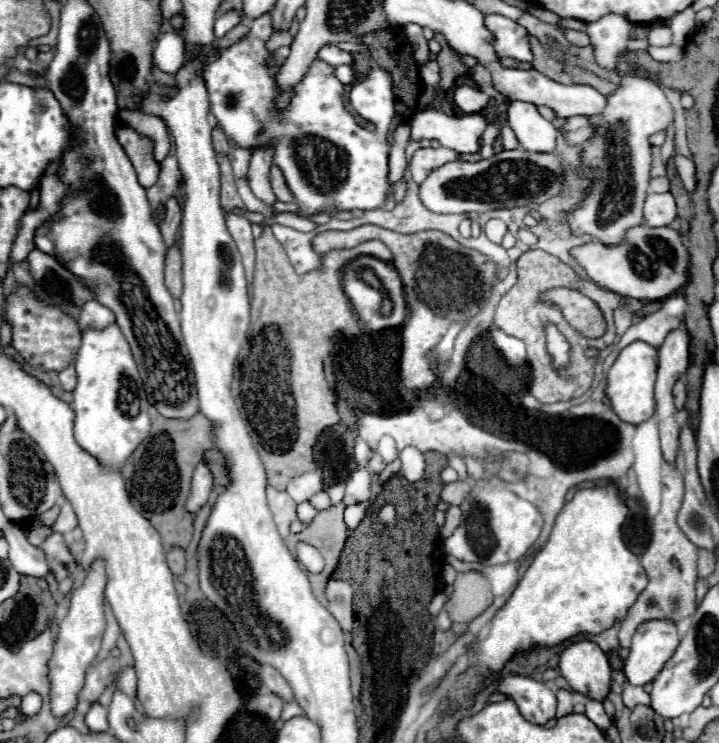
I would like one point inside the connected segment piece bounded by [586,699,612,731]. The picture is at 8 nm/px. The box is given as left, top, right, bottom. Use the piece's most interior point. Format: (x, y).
(595, 712)

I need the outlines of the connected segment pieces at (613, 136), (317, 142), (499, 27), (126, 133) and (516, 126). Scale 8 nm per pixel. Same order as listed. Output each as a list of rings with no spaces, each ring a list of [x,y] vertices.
[[[624,75],[620,87],[608,97],[608,105],[600,115],[590,117],[594,125],[592,139],[582,149],[582,159],[588,165],[586,175],[594,181],[590,195],[570,213],[568,223],[576,235],[592,235],[604,245],[616,245],[624,239],[630,227],[644,221],[642,205],[650,183],[650,143],[648,137],[674,121],[674,109],[668,103],[662,87],[638,75]]]
[[[264,13],[262,17],[252,21],[250,33],[224,49],[218,57],[218,61],[212,61],[204,65],[202,77],[206,81],[208,97],[210,97],[210,113],[214,113],[218,125],[222,127],[224,135],[238,143],[238,147],[246,149],[260,149],[260,147],[272,147],[274,149],[274,165],[280,167],[288,189],[292,191],[298,211],[304,217],[316,215],[316,213],[330,213],[330,211],[370,211],[380,209],[386,203],[386,195],[390,191],[388,183],[388,131],[395,115],[395,97],[392,93],[392,79],[382,69],[372,69],[368,75],[358,79],[350,91],[350,107],[356,111],[362,119],[370,121],[375,131],[368,131],[362,125],[356,123],[354,115],[346,111],[342,101],[342,83],[334,75],[334,65],[324,63],[322,59],[314,59],[302,77],[302,81],[292,89],[292,99],[286,107],[276,107],[276,97],[280,95],[276,75],[280,71],[280,65],[270,59],[270,51],[266,49],[266,41],[274,33],[270,13]]]
[[[486,15],[486,27],[494,35],[494,49],[498,51],[500,57],[514,57],[518,61],[532,59],[532,51],[530,51],[530,43],[528,43],[530,35],[522,25],[518,25],[516,21],[512,21],[508,17],[502,17],[502,15]]]
[[[122,123],[116,127],[116,137],[118,143],[124,147],[128,159],[132,161],[140,185],[152,187],[158,181],[158,173],[160,173],[160,165],[152,157],[152,141],[138,135],[134,129]]]
[[[510,101],[508,123],[522,149],[534,153],[552,153],[556,147],[556,127],[538,113],[538,107],[524,101]]]

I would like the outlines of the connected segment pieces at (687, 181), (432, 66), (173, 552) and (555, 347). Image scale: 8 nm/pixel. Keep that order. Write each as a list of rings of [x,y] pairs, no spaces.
[[[676,155],[674,157],[674,167],[676,167],[676,173],[678,177],[682,179],[684,187],[688,193],[694,191],[696,187],[696,177],[694,177],[694,161],[690,157],[682,157],[682,155]]]
[[[428,61],[420,67],[420,77],[424,81],[424,85],[430,85],[434,87],[438,81],[440,81],[440,67],[436,61]]]
[[[172,547],[168,551],[168,565],[174,569],[174,575],[180,577],[186,571],[186,553],[182,547]]]
[[[552,325],[546,327],[546,343],[548,343],[548,351],[550,351],[554,363],[556,363],[558,367],[566,367],[566,365],[568,365],[568,359],[570,359],[570,357],[568,357],[570,345],[568,345],[568,341],[562,337],[562,333],[560,333],[556,327],[552,327]]]

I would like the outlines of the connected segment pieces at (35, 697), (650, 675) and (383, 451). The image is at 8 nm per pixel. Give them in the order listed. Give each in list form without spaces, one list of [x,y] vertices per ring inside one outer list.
[[[30,693],[30,695],[24,695],[22,697],[22,713],[26,715],[26,717],[32,717],[32,715],[36,715],[38,711],[40,711],[40,707],[42,707],[42,697],[38,695],[38,693]]]
[[[652,619],[638,627],[632,639],[624,673],[632,685],[650,683],[680,643],[678,625],[672,619]]]
[[[382,439],[382,441],[380,441],[380,445],[378,445],[378,453],[382,455],[382,459],[384,459],[386,463],[392,463],[392,461],[398,457],[396,445],[394,445],[394,441],[390,441],[390,439]]]

